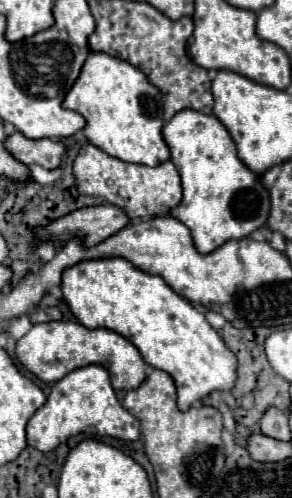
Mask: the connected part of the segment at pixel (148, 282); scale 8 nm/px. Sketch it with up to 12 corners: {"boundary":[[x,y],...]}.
{"boundary":[[129,260],[63,270],[65,304],[167,372],[185,412],[235,384],[203,312]]}

